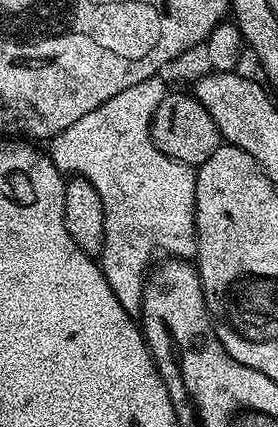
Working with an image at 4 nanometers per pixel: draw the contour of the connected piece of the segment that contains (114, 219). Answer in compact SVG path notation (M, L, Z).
M158 75L151 76L144 82L137 82L136 85L121 90L121 94L113 94L109 102L101 102L97 110L89 110L85 118L77 118L73 126L61 130L61 134L52 136L49 141L49 155L57 170L88 180L97 194L101 194L101 206L105 206L105 246L101 267L109 282L109 290L117 294L117 302L121 302L121 306L125 306L125 310L133 318L142 313L143 291L152 267L168 258L194 257L197 250L196 169L190 164L182 164L161 154L151 137L152 115L169 91L160 78Z

